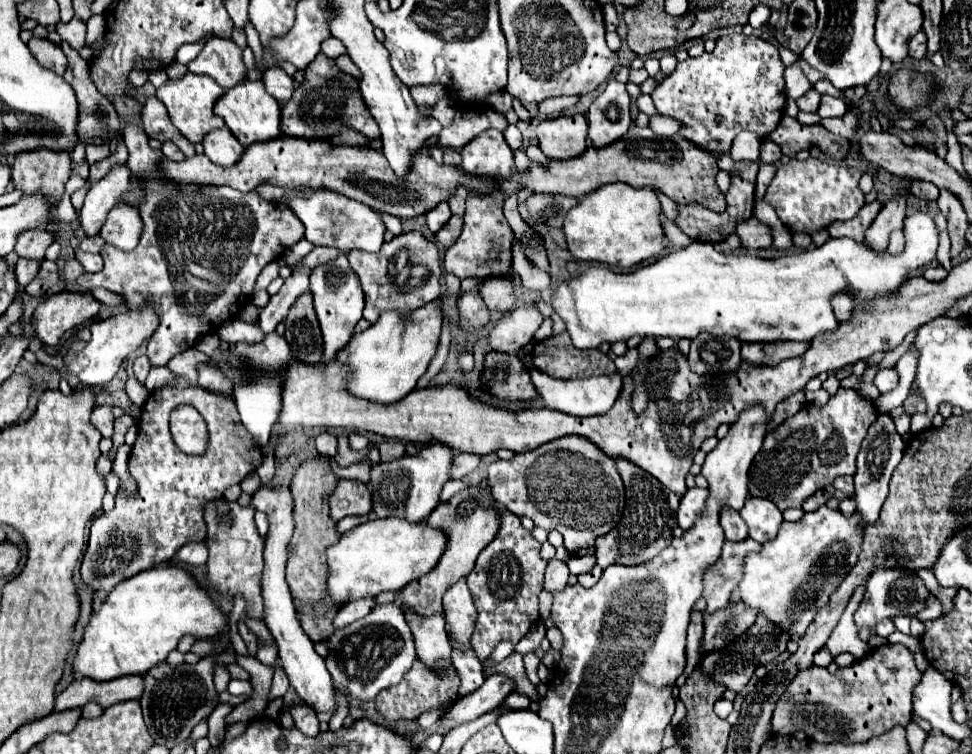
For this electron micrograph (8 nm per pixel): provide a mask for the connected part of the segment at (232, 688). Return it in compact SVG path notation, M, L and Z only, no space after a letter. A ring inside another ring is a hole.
M231 680L229 686L227 686L227 692L233 694L233 696L239 696L239 694L247 694L251 696L251 684L249 682L243 682L243 680Z

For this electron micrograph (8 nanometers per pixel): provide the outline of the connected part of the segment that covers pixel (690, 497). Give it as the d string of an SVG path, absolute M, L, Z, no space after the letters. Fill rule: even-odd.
M691 488L683 494L681 506L677 510L677 522L681 530L689 530L695 524L695 518L703 510L705 500L707 500L707 490L703 488Z

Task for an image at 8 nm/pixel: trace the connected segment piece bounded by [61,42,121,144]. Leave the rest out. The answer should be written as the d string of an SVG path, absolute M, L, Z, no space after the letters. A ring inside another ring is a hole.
M63 42L61 48L63 48L63 52L69 60L69 66L67 66L67 72L63 74L63 78L75 90L75 96L77 96L77 102L79 102L79 122L77 122L79 142L89 144L95 138L99 138L101 142L111 142L113 138L117 138L121 134L121 122L119 122L119 116L117 116L113 104L95 88L95 84L89 76L89 64L79 56L79 52L73 50L67 42Z

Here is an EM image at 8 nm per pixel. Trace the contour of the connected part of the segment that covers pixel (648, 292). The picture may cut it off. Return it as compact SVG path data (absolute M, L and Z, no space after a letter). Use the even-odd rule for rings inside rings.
M917 212L913 216L907 216L904 219L903 227L905 237L905 250L903 254L899 256L891 256L891 254L877 254L873 252L871 248L867 248L865 244L857 244L857 242L851 242L851 238L829 238L821 248L815 248L815 250L803 250L799 254L789 254L789 256L783 256L783 258L777 258L777 260L763 260L763 258L755 258L755 256L727 256L727 254L721 254L717 252L709 242L699 242L695 240L691 246L679 250L679 252L671 252L667 256L663 256L661 260L657 260L655 264L651 266L643 266L643 268L637 268L635 272L629 272L629 274L615 274L607 268L589 268L587 272L583 272L581 276L577 278L571 278L569 282L563 282L559 286L559 290L553 294L551 298L551 306L553 310L565 320L567 324L567 332L571 334L571 340L573 340L573 346L575 348L581 348L581 350L589 350L589 348L597 348L601 342L617 342L617 340L627 340L635 334L639 336L673 336L673 338L695 338L699 332L711 332L711 334L719 334L719 336L735 336L739 338L741 342L775 342L775 340L813 340L819 332L825 332L825 330L835 330L837 326L837 318L831 310L831 296L839 290L845 290L853 300L859 300L859 302L873 302L875 296L883 296L883 298L889 298L891 292L895 292L909 276L909 272L917 270L919 266L925 266L929 264L933 258L935 258L935 252L937 252L937 228L935 228L935 222L929 214L923 214L923 212Z

